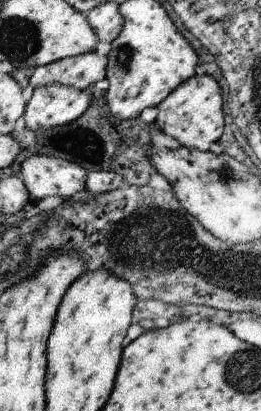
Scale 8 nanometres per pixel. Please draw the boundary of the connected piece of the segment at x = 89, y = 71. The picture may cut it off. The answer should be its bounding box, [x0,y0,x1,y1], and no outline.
[22,51,108,101]

